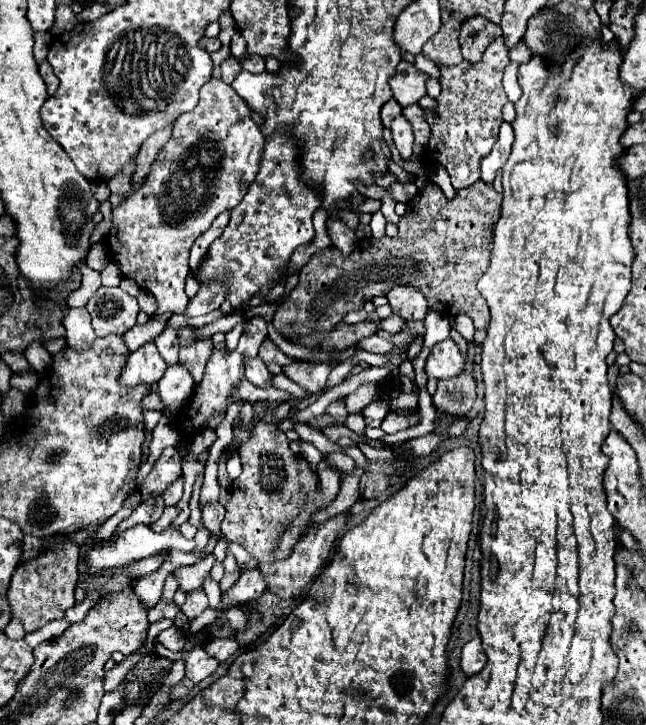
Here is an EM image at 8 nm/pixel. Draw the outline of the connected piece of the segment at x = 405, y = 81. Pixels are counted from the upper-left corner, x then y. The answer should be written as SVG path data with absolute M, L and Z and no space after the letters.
M402 60L396 68L396 76L389 80L393 98L402 104L402 108L410 104L418 104L420 98L426 96L428 74L420 72L414 64Z

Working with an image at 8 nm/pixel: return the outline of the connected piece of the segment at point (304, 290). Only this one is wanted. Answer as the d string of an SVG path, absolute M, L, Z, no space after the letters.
M478 180L466 190L456 190L452 200L448 200L434 182L426 182L408 202L408 210L398 222L396 238L364 238L350 256L344 256L334 246L312 254L310 262L298 274L298 284L274 314L276 330L284 338L330 330L334 324L342 322L348 312L360 310L366 300L384 296L394 286L412 286L424 294L430 310L446 318L468 314L478 330L486 330L490 312L476 282L488 268L500 204L502 194L484 180Z

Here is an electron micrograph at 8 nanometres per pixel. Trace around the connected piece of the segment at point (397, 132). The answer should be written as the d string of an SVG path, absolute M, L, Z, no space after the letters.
M398 116L398 120L394 120L394 124L390 126L390 130L392 130L394 146L400 152L402 160L410 160L410 156L412 156L412 144L414 144L414 134L412 134L412 128L406 122L406 118Z

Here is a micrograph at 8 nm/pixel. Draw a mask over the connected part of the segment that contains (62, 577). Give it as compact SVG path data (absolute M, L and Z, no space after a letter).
M70 534L44 536L42 542L44 546L50 546L54 542L56 548L44 548L38 556L22 562L12 576L8 592L8 602L12 606L10 614L12 618L18 618L22 622L26 632L36 632L50 620L64 618L64 610L76 604L74 588L78 582L78 570L76 570L78 544L70 540Z

